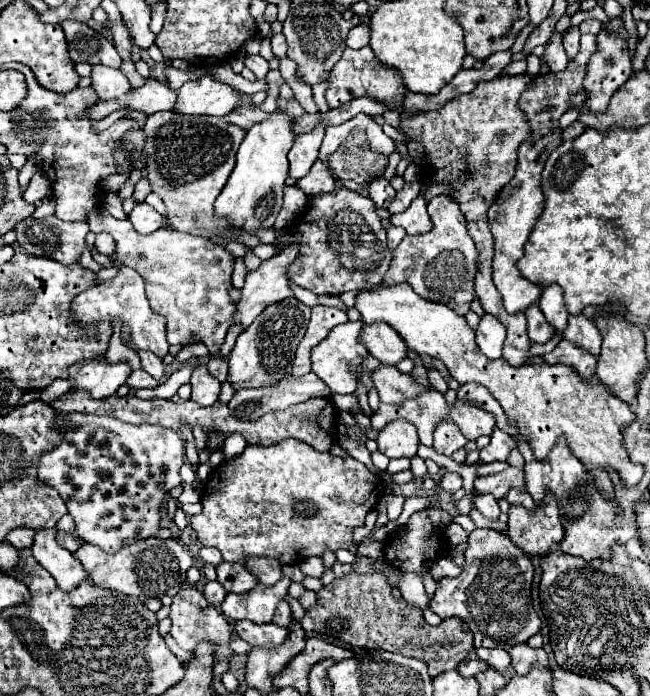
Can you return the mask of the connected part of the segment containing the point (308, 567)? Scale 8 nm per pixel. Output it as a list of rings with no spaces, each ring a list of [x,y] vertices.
[[[309,557],[309,559],[301,561],[299,567],[301,567],[301,571],[307,577],[319,577],[319,579],[321,579],[321,575],[325,571],[325,565],[323,565],[323,559],[321,557]]]

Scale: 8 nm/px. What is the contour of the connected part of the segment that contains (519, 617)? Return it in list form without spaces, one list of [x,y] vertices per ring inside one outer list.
[[[475,529],[469,535],[465,559],[461,575],[445,577],[437,583],[429,609],[439,617],[461,617],[475,635],[475,649],[499,647],[509,651],[539,633],[541,619],[531,601],[533,565],[525,553],[495,529]]]

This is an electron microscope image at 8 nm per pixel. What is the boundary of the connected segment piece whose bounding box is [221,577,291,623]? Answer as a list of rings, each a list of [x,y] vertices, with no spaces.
[[[285,577],[273,587],[257,585],[249,593],[229,593],[221,603],[221,611],[229,621],[249,619],[253,623],[269,623],[277,611],[279,601],[285,599],[291,581]]]

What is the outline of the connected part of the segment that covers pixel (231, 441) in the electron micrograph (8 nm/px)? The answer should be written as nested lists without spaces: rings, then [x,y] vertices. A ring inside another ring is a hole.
[[[240,433],[229,435],[223,444],[223,452],[226,460],[241,454],[246,446],[247,442]]]

